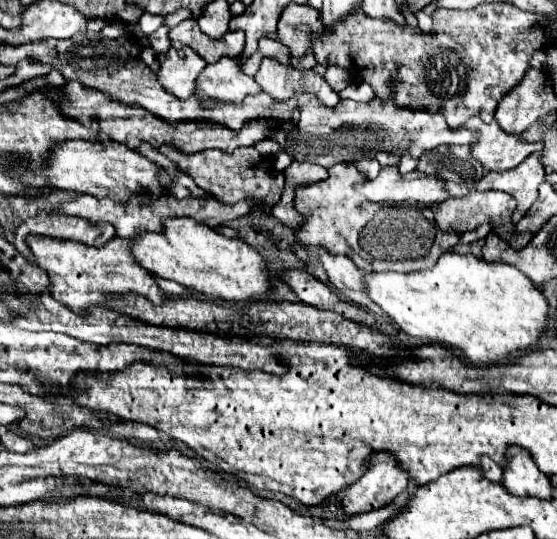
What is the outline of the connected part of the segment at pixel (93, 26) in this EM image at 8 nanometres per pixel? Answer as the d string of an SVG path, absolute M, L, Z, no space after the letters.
M94 18L89 20L87 23L88 31L86 32L87 38L93 40L93 38L98 38L99 32L106 26L106 22L102 18Z

